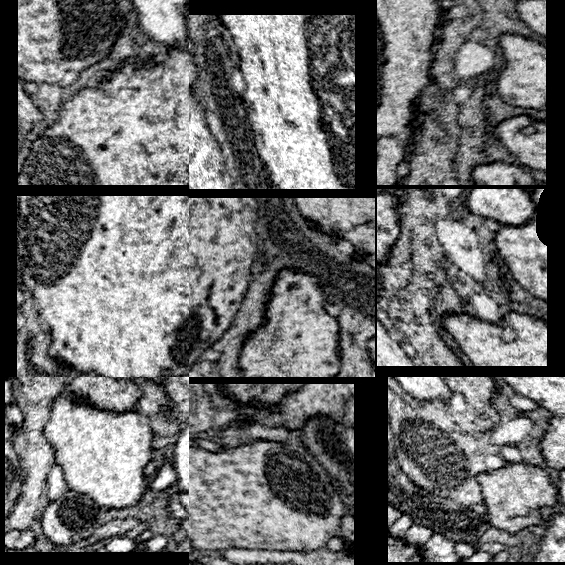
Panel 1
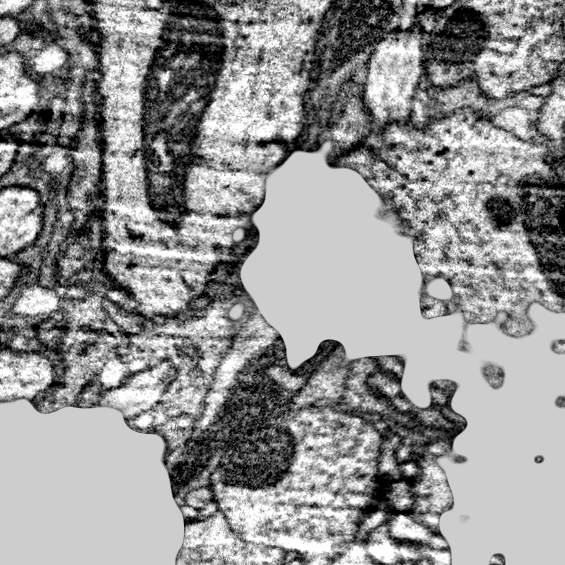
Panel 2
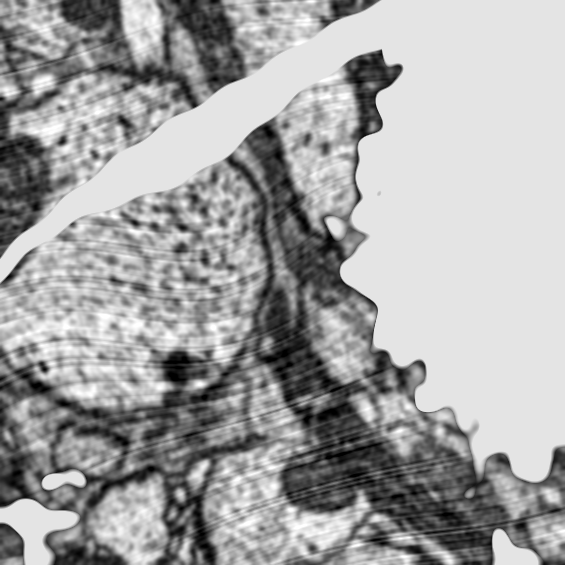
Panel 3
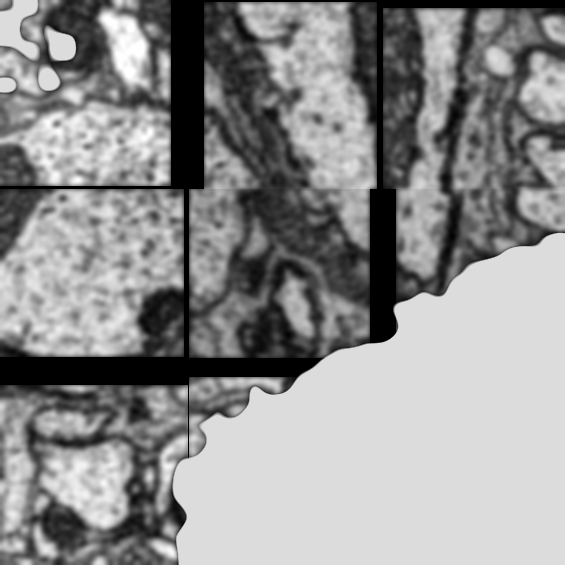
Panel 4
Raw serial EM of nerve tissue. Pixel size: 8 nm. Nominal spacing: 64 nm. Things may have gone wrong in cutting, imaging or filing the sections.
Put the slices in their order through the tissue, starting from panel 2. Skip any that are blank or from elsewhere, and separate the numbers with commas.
2, 3, 4, 1

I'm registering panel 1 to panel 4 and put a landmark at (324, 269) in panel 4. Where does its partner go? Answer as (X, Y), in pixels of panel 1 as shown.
(327, 282)

